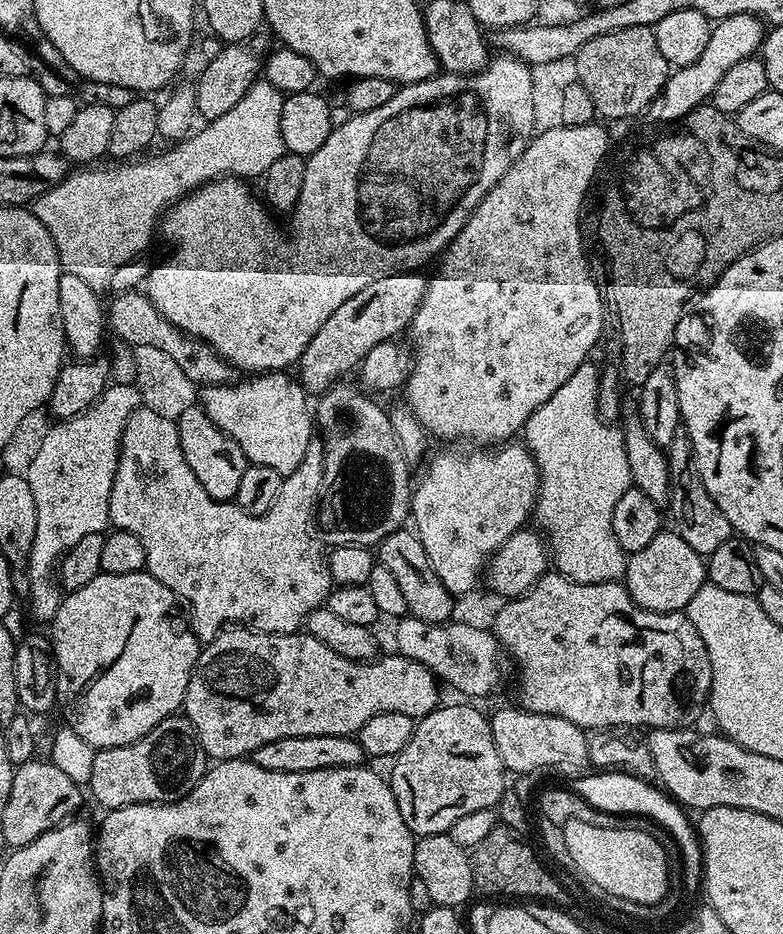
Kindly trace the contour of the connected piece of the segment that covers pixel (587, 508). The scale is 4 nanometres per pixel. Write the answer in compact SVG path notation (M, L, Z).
M585 362L582 366L578 366L578 370L574 370L574 374L570 374L570 378L566 378L566 382L562 382L562 386L558 386L558 390L554 390L554 394L550 394L550 398L546 402L542 402L542 406L538 406L538 410L534 410L534 414L530 414L530 418L524 424L522 433L523 443L531 452L534 462L540 471L540 489L536 492L536 506L534 509L534 524L542 533L547 547L550 549L550 560L554 565L555 571L561 576L568 576L574 582L582 582L583 584L597 584L598 582L610 582L611 580L623 581L624 566L626 563L626 553L622 550L622 546L618 546L618 538L614 538L614 526L612 519L614 518L614 506L618 503L618 498L622 498L622 494L626 494L626 490L633 487L632 475L630 474L630 462L626 462L626 446L624 445L624 433L619 427L611 428L610 425L621 419L622 403L620 404L620 392L616 389L616 380L612 376L608 376L600 384L600 372L592 365L592 362Z

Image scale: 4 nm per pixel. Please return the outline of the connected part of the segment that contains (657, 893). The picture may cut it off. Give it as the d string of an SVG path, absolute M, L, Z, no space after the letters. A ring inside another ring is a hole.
M577 820L566 822L562 829L570 857L594 886L632 903L653 905L665 899L668 890L666 854L650 834L642 834L642 830L610 830Z

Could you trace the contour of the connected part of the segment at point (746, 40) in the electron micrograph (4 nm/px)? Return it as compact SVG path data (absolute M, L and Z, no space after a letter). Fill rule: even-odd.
M730 14L730 18L718 20L713 23L710 42L706 42L706 50L702 50L698 62L690 62L690 66L677 68L669 75L668 80L662 86L658 98L649 106L647 119L661 120L664 126L672 126L683 120L686 114L690 114L701 104L711 101L714 94L714 86L722 82L726 70L731 70L736 63L746 58L756 56L761 51L766 35L766 25L757 16L750 14Z

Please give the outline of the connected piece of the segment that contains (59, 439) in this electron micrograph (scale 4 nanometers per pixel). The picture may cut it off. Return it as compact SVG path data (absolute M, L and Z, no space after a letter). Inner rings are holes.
M132 382L127 384L109 383L104 393L88 409L77 416L69 416L53 423L43 439L39 453L31 463L26 479L34 493L34 506L38 510L38 530L34 534L34 546L30 546L30 601L36 616L51 618L58 610L62 599L61 589L54 579L54 565L74 546L74 542L86 538L91 532L107 533L110 528L108 499L114 486L114 474L120 457L120 439L126 430L126 422L141 407L139 391Z

